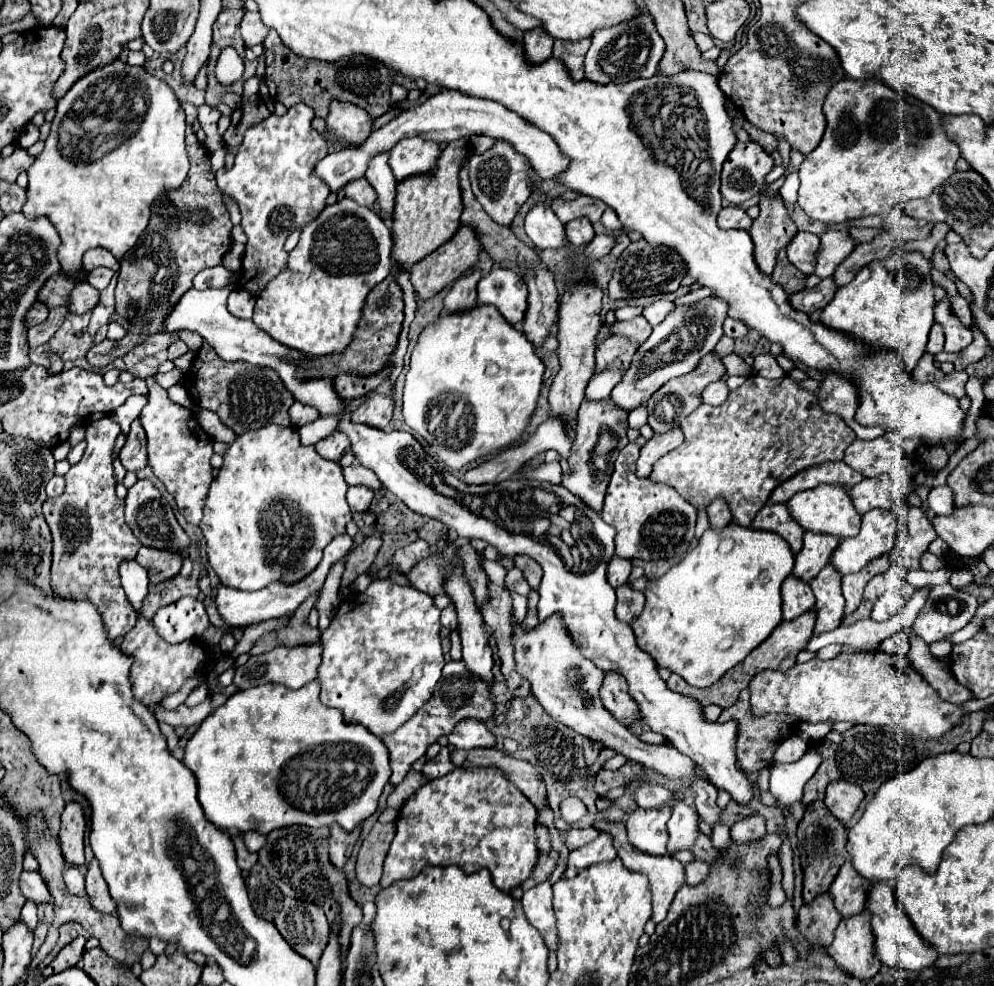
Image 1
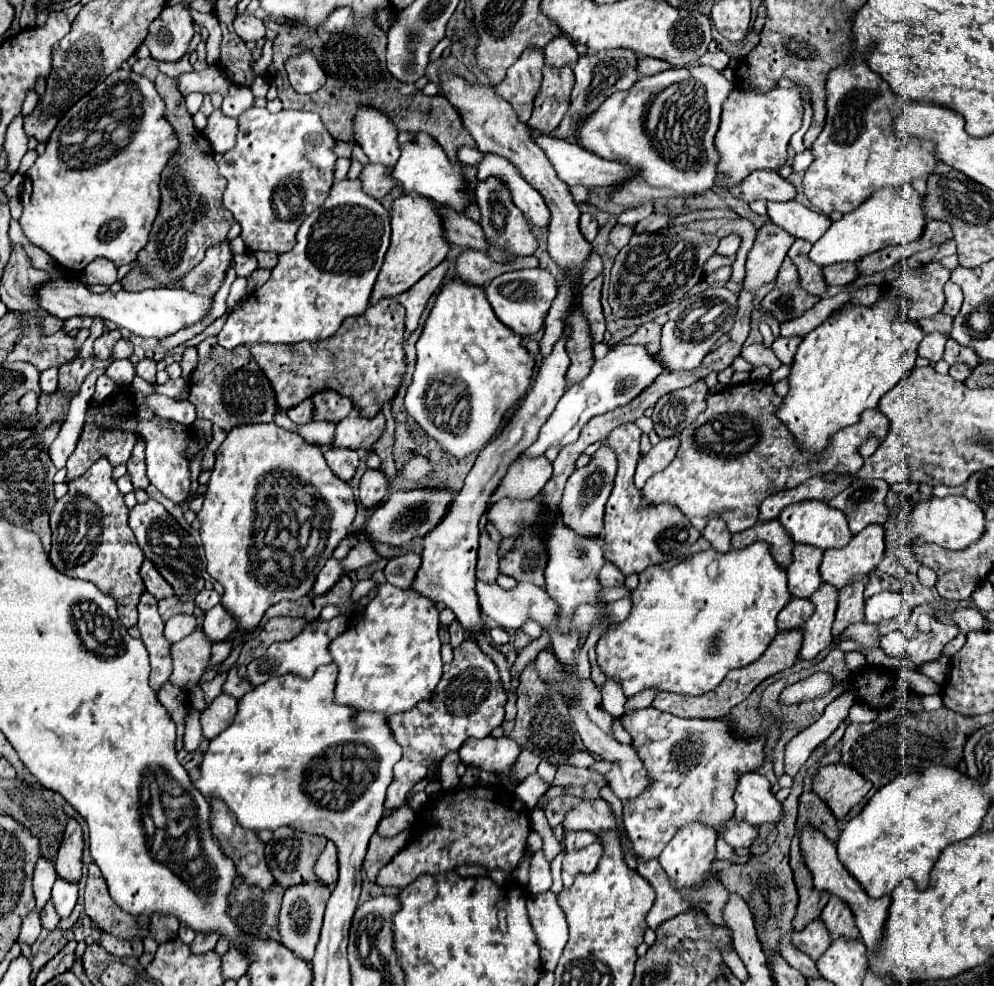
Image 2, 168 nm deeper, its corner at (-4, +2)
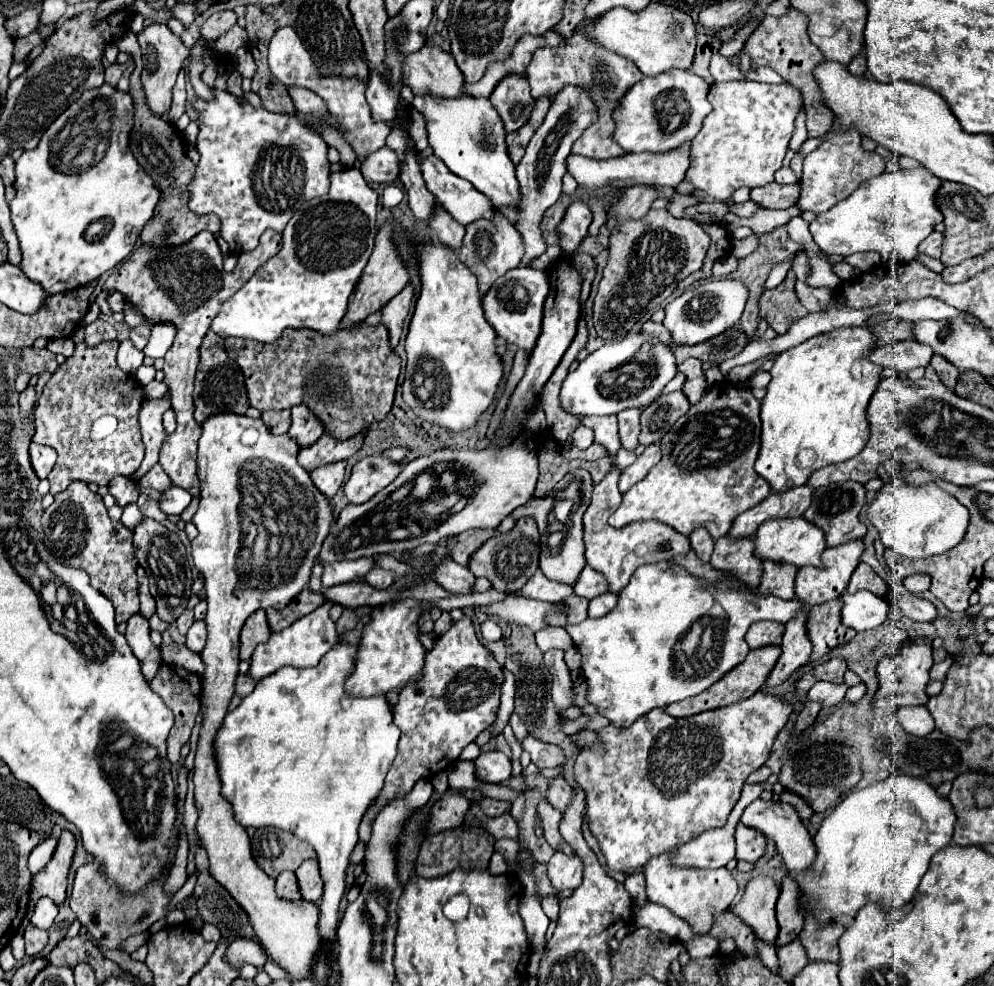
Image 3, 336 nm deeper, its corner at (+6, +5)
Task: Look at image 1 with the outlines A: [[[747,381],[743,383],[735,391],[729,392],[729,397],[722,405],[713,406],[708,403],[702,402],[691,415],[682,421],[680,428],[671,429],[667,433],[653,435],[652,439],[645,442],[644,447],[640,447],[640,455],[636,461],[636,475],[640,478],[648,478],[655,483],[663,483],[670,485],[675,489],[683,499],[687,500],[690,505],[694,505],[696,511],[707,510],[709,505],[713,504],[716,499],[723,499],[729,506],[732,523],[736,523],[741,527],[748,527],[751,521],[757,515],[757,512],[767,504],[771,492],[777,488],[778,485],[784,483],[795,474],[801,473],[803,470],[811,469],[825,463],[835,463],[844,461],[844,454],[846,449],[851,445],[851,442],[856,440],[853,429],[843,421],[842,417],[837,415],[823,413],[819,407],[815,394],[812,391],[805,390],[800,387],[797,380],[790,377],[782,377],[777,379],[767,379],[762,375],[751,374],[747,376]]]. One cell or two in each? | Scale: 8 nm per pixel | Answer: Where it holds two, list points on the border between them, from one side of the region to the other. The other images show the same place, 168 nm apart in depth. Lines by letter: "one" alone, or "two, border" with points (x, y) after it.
A: two, border (680, 427), (683, 435), (682, 442), (664, 454), (655, 463), (648, 477)

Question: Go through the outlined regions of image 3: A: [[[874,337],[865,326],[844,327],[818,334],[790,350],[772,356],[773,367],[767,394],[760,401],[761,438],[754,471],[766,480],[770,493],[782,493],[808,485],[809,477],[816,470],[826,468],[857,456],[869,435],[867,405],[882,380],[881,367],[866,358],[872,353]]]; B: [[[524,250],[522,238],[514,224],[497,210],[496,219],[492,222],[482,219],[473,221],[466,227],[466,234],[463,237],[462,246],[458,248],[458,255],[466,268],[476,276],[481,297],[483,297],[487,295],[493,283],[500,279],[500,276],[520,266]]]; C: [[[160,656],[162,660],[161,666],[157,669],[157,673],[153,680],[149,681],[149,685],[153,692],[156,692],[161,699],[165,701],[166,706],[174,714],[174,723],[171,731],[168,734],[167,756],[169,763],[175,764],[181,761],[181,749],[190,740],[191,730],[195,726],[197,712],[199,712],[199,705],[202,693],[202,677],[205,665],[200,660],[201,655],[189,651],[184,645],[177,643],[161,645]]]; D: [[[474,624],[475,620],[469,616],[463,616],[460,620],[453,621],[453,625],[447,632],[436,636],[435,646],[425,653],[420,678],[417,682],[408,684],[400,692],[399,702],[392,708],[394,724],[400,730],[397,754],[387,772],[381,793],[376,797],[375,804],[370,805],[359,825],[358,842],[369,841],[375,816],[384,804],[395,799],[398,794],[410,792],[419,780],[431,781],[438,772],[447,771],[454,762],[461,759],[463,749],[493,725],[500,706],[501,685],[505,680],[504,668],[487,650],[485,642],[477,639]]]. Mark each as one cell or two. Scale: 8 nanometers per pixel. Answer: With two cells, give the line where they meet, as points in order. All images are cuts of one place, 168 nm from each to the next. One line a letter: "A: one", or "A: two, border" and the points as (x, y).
A: one
B: one
C: two, border (162, 663), (181, 665), (202, 676)
D: one

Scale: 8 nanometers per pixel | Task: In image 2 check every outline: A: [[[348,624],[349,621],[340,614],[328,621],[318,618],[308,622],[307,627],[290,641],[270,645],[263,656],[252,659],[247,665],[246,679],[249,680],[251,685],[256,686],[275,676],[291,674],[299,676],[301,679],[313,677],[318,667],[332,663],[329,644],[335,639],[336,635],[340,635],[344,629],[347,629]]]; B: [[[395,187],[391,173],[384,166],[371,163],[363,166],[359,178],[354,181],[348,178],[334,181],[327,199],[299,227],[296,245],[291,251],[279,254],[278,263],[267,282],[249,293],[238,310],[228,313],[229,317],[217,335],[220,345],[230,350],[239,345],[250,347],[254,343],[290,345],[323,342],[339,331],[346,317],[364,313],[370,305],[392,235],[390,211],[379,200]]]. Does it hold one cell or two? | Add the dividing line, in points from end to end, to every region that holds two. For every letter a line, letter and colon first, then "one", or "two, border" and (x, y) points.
A: one
B: two, border (358, 179), (361, 188), (378, 200)

